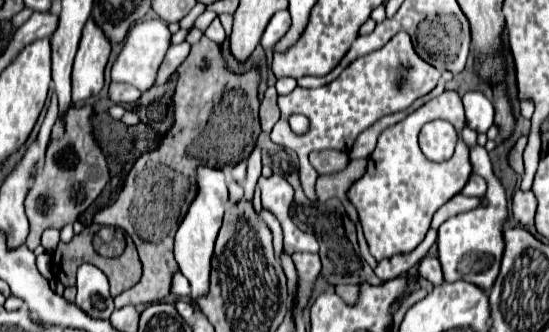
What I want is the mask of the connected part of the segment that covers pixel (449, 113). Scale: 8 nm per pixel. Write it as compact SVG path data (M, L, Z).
M444 91L440 97L428 101L404 121L382 133L376 151L370 155L368 173L346 191L348 201L358 211L370 251L376 251L376 247L416 247L424 239L438 207L460 193L470 179L472 163L466 143L458 141L454 157L444 163L434 163L420 151L418 133L424 123L434 119L449 120L458 132L462 130L466 124L465 111L456 91Z

